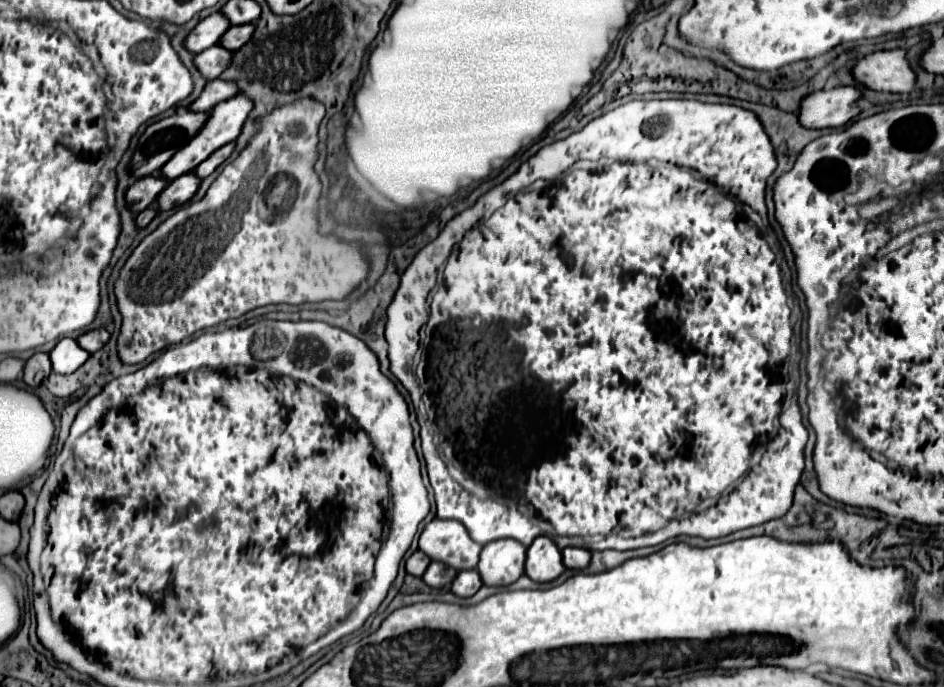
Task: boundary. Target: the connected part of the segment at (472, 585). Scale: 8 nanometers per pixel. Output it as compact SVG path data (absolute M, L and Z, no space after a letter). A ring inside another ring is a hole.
M462 570L456 574L452 582L452 592L456 596L468 598L468 596L474 596L480 590L480 586L482 586L482 580L480 580L478 570Z

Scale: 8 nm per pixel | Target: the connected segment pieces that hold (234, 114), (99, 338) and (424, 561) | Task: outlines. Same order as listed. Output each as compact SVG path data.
M238 94L238 96L234 96L234 98L226 100L226 102L220 102L216 108L210 110L208 124L204 124L204 128L202 128L188 144L184 144L184 148L180 148L180 152L176 152L176 156L172 156L172 160L168 160L168 164L164 164L164 168L160 170L160 176L162 176L164 180L172 182L174 178L178 178L178 176L182 176L182 174L192 172L200 162L204 162L204 160L206 160L212 152L216 152L220 146L224 146L224 144L228 144L228 142L234 142L236 136L238 136L240 130L242 130L244 120L248 118L250 110L252 110L252 102L250 102L246 96L242 96L242 94Z
M96 328L96 330L88 330L88 332L80 334L80 336L76 338L76 342L78 342L78 346L84 348L86 352L94 354L94 352L98 352L98 350L108 342L108 338L110 338L110 334L108 334L106 328Z
M416 550L416 552L408 558L408 562L406 562L406 572L412 574L412 576L422 576L422 572L428 568L430 562L432 562L432 560L430 560L422 550Z

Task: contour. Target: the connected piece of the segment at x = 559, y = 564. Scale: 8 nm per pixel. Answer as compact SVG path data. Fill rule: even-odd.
M538 536L526 552L526 576L534 582L550 582L564 570L560 548L548 536Z

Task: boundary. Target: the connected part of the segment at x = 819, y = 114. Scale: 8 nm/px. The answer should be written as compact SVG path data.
M854 86L818 90L810 92L800 100L798 120L804 128L838 128L852 120L860 108L854 102L860 98L860 92Z

